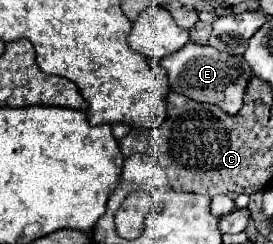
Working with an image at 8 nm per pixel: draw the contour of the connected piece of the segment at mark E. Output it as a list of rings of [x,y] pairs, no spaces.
[[[187,43],[175,55],[167,55],[161,61],[161,67],[167,73],[171,91],[183,93],[201,103],[215,103],[231,115],[241,109],[243,91],[247,87],[247,81],[253,77],[249,65],[241,57],[217,51],[209,45],[195,45],[195,43]]]

